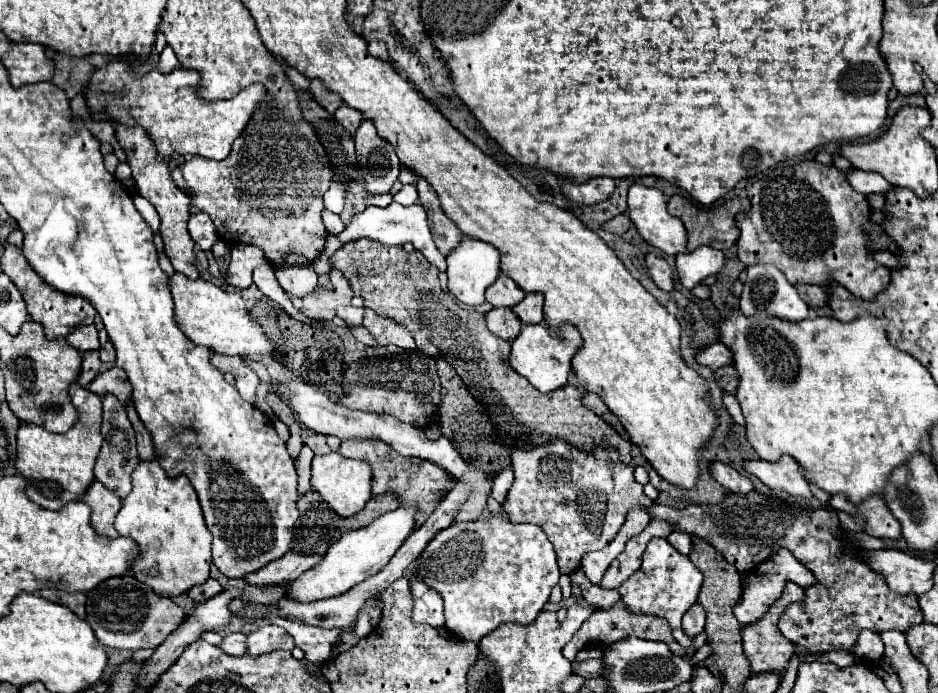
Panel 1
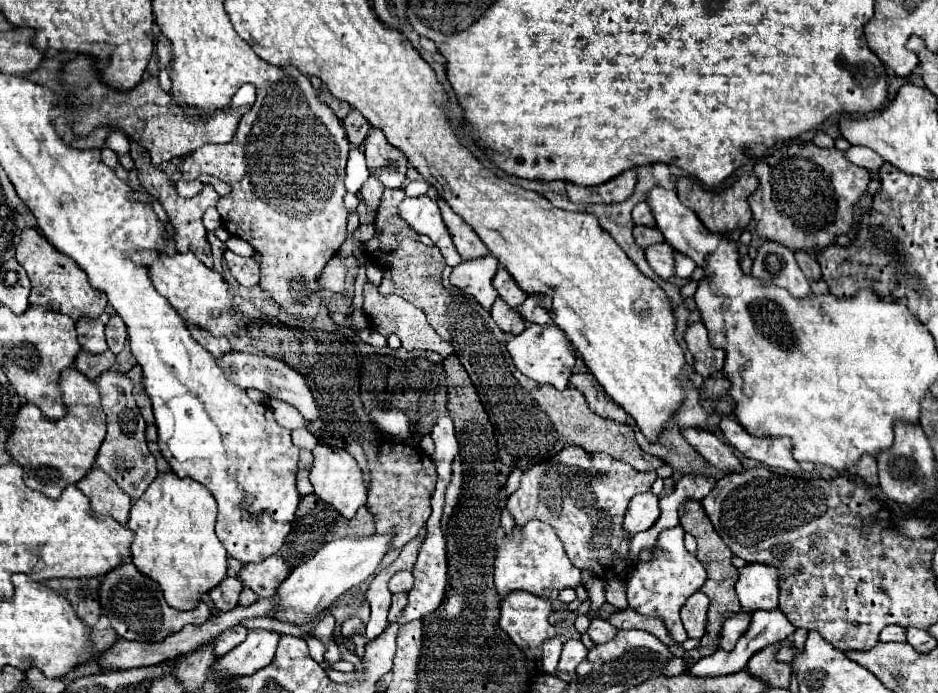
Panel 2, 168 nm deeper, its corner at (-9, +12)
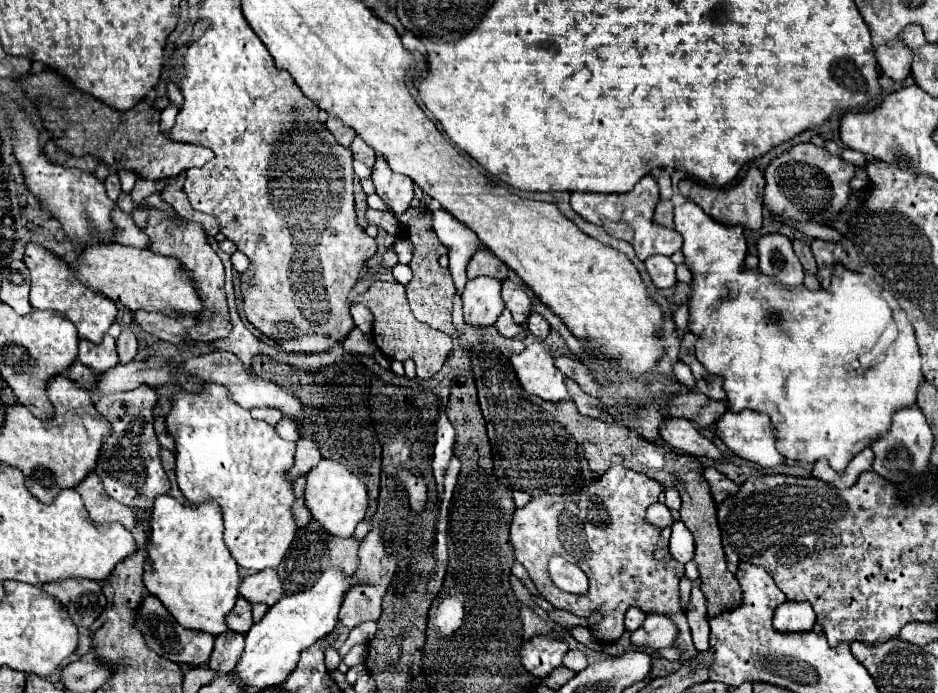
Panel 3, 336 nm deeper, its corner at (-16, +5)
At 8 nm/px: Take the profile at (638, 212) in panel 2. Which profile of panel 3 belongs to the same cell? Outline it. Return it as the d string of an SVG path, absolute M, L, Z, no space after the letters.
M662 200L662 202L658 202L658 206L656 206L656 210L654 210L654 222L660 224L660 226L664 226L664 228L674 228L672 210L674 210L672 200Z

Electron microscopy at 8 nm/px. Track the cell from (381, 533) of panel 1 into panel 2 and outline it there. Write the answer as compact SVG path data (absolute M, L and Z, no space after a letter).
M369 535L357 539L337 539L327 543L317 551L315 557L299 565L279 587L277 587L277 607L273 611L273 619L291 623L291 625L305 625L315 621L321 611L329 609L331 603L347 593L349 589L365 583L377 569L379 561L383 559L389 539L393 535Z

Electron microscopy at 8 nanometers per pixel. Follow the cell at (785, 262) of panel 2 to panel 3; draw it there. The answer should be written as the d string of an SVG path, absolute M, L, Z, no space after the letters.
M768 234L758 240L760 272L776 278L784 286L802 286L804 268L792 250L792 242L782 234Z

